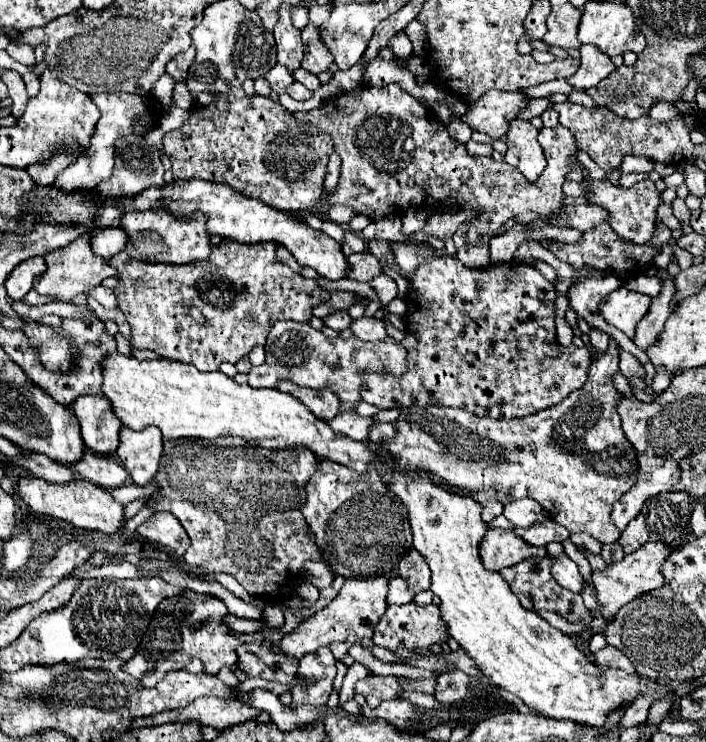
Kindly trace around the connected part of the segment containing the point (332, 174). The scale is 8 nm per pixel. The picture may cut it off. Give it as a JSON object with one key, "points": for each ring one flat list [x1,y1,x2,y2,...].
{"points":[[334,152,328,160,328,176,326,176,326,196,330,196,340,180,340,156]]}

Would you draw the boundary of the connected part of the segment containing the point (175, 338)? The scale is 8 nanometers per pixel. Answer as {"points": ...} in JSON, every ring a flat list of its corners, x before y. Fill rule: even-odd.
{"points":[[222,238,220,244,212,246,212,254,206,262,182,266,148,264,148,270,132,266,120,270,124,260,126,252,120,252,110,258,110,264,118,270,114,294,118,298,118,308,132,328,130,346,192,364,204,372,218,370,222,362,236,364,240,358,248,356,254,346,264,346,276,320,308,322,312,306,330,298,314,280,278,262,274,242,240,244],[186,308,198,308,206,318,206,326,188,320]]}

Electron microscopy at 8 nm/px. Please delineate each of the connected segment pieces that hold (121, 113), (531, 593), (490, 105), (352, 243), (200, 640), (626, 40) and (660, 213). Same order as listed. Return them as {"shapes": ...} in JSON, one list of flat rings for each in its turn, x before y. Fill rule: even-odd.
{"shapes":[[[92,94,90,100,100,108,102,116,96,124,96,132,92,136,92,144,90,144,90,150,88,150,88,156,84,158,78,158,74,164,70,164,62,174,58,174,58,178,54,180,54,186,66,194,74,194,74,192,90,192,94,190,102,180,110,178,112,174,112,166,114,166,114,142,116,138,120,136,126,136,126,134,132,134,134,128,132,128,132,122,134,118,140,118,142,124,148,124,148,108,144,106,144,100,140,96,134,96,134,94]],[[544,556,544,558,528,558,524,562,520,562,518,566,510,566,506,570,502,570,502,578,510,584,510,590,518,596,520,604,526,610,556,610,558,614,562,614,566,620,576,622,582,620,584,624,588,620,592,620,592,616,586,612,586,606,582,604,582,596,574,594,570,590,564,590,550,574,550,566,552,566,552,558]],[[490,90,478,102,470,104,466,114,460,116,460,120,468,124,474,132,482,132,498,140,506,134,508,122,516,118,518,110,522,110,526,102,528,98,520,90,516,92]],[[348,230,346,236,344,236,344,242,342,242,342,252,346,256,350,256,350,254,356,254,356,252,364,252,364,250,366,250,366,242,356,232]],[[192,590,162,600,154,612,154,618,150,620,138,652,122,666,122,670,138,678,144,688,156,686,156,682,162,680,170,670,184,668,190,658,200,658,206,674,218,674,222,666,232,666,238,662,236,646,242,644,238,638,228,636,226,626,220,622,220,618,226,614,228,610,218,598,196,594]],[[586,2,582,10,580,26,578,26,578,40,580,44,596,46,600,52,608,56,618,56,618,54,624,54,626,50,640,54,646,46,646,40,636,28,634,16,630,8,624,6,624,2]],[[660,204,658,206,658,210,656,210,656,218,660,220,660,222,664,222,668,228,680,228,680,222,674,218,674,214,672,214,672,210,670,210,670,204]]]}

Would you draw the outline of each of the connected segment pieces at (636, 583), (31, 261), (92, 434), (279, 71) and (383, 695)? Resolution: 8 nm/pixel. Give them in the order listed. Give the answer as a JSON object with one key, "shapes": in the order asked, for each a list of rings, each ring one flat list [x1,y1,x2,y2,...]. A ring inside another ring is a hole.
{"shapes":[[[646,542,642,548,638,548,632,554,626,554,620,562,608,564,602,570,594,570,592,572,592,586,594,586,594,598,598,602,598,606,602,608,602,618,604,620,612,620,614,614,628,604,630,600,634,600,636,596,650,592,654,588,660,588,664,584,664,578,660,574,660,568,664,564,664,560,668,558,668,554,672,552,672,548,668,544,662,542]],[[34,256,34,258,28,258,26,262,20,262,4,282,8,296,12,300,22,300,32,290,34,276,44,270,46,270,46,262,42,256]],[[82,396,70,406,80,422,82,440,98,454,112,454,118,448,118,432,122,422,104,396]],[[276,64,268,74,266,74,266,80,270,82,270,86,272,86,272,90,274,92,284,92,286,90,286,86,290,86,292,82,294,82,294,78,292,78,292,74,284,68,284,66,280,66,280,64]],[[368,676,356,682,356,694,362,694,370,708,376,708,384,700,398,698,400,692,400,678,396,676]]]}

